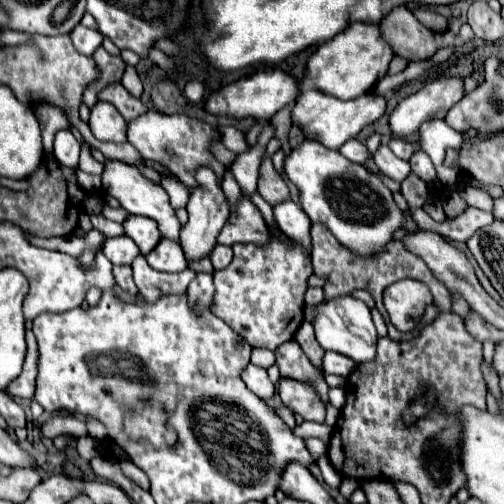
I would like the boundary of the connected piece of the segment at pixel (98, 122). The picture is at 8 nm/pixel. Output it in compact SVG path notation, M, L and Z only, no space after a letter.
M98 102L92 108L88 126L90 126L92 134L98 140L118 142L118 144L126 142L126 128L128 128L128 124L120 116L120 112L112 104L108 104L108 102Z

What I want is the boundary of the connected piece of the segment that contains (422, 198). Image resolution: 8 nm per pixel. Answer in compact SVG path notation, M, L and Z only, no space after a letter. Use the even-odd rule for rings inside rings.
M413 172L401 183L400 192L406 199L409 208L422 208L429 196L427 183Z

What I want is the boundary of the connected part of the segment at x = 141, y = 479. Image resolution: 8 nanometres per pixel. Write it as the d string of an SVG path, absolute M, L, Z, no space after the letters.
M120 462L120 466L122 466L122 470L124 470L124 474L128 476L128 478L132 478L136 484L140 484L142 488L150 488L150 482L148 482L148 476L138 468L138 466L134 466L132 462Z

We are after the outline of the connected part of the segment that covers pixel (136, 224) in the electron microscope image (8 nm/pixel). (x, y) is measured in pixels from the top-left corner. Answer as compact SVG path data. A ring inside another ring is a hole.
M128 216L124 222L124 232L138 244L142 254L148 254L162 238L158 224L152 218L144 218L144 216Z

